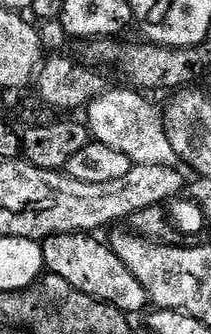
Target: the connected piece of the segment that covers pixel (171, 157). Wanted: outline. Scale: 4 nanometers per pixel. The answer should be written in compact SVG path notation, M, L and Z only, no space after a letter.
M118 89L122 91L103 90L95 96L85 108L85 122L90 128L90 134L95 140L108 149L116 149L116 153L124 153L131 164L166 165L173 164L176 156L172 145L168 142L166 130L162 124L159 108L149 103L145 94L133 89Z

